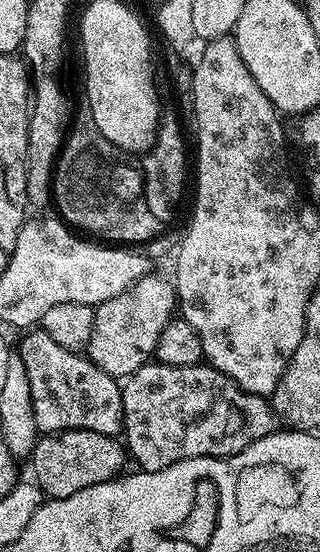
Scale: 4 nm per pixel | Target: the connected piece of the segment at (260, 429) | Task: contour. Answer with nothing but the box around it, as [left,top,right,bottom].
[121,363,277,473]

